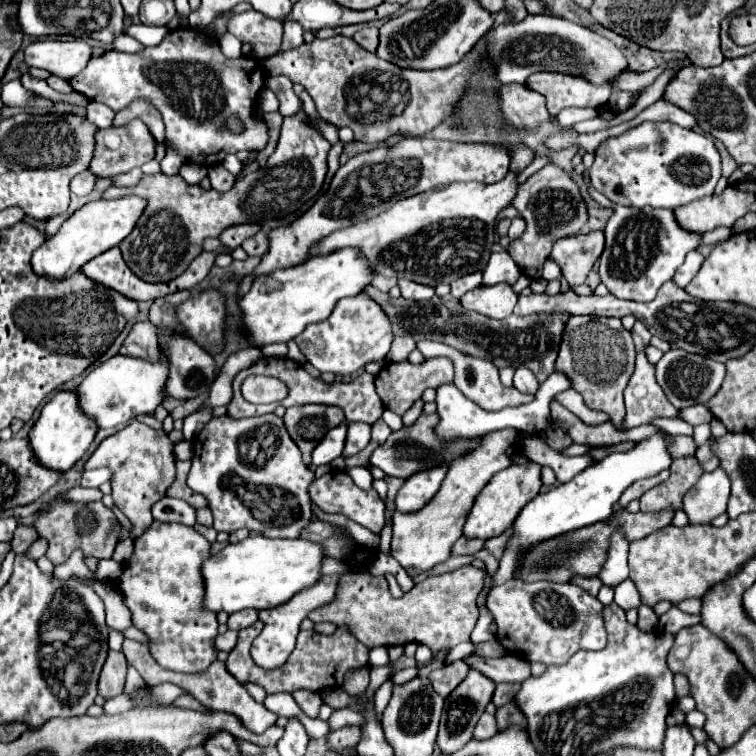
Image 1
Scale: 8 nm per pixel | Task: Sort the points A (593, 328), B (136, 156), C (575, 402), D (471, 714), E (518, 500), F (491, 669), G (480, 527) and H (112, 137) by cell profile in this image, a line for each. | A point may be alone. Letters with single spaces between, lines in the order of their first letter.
A
B H
C
D
E G
F

